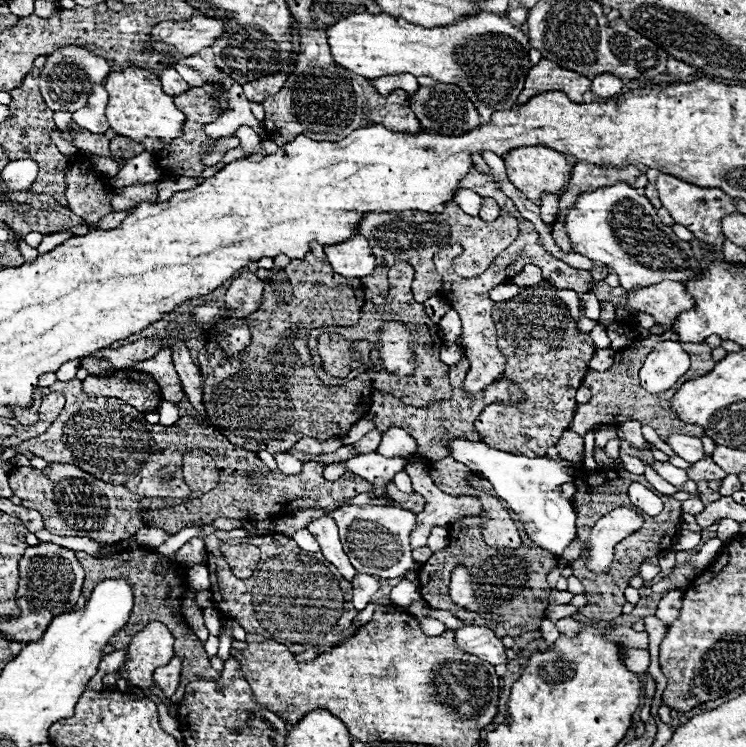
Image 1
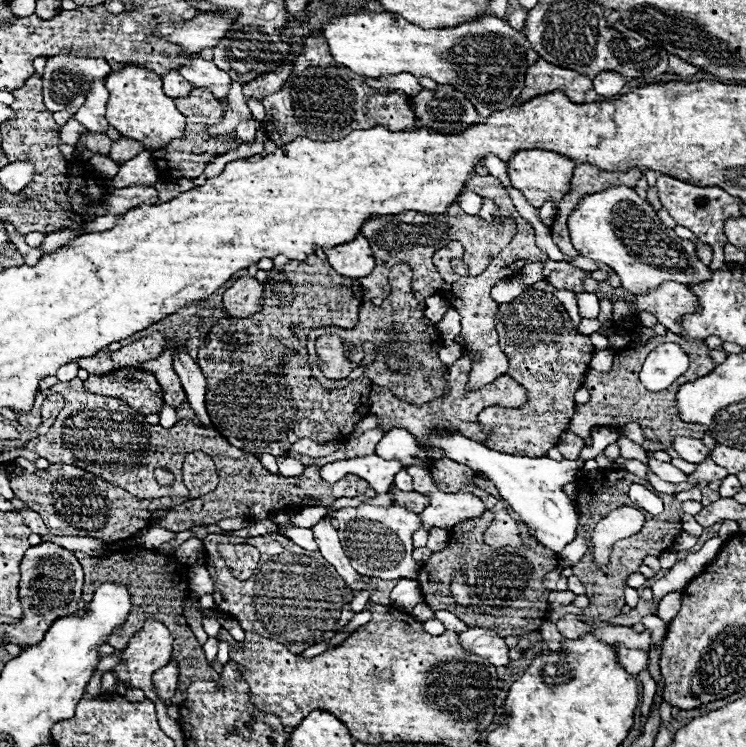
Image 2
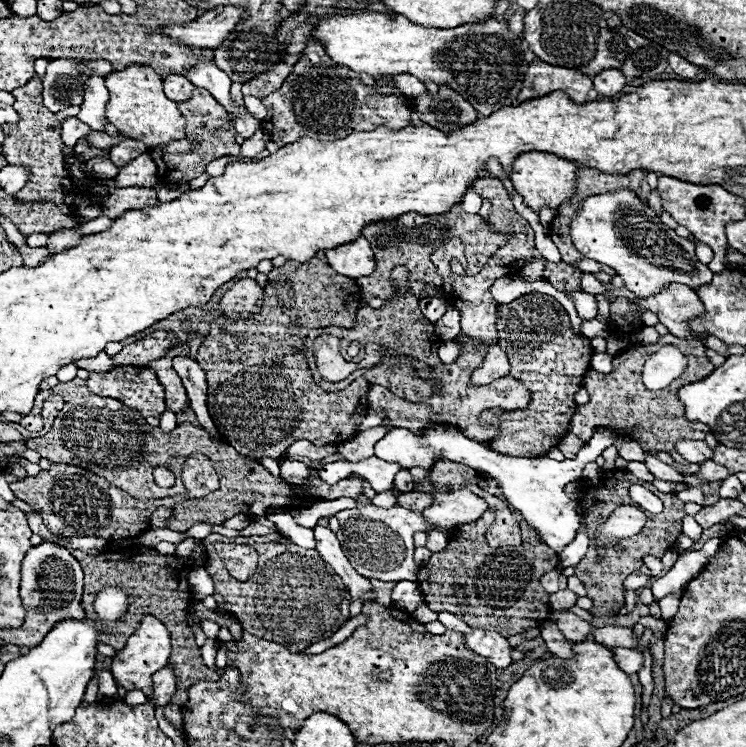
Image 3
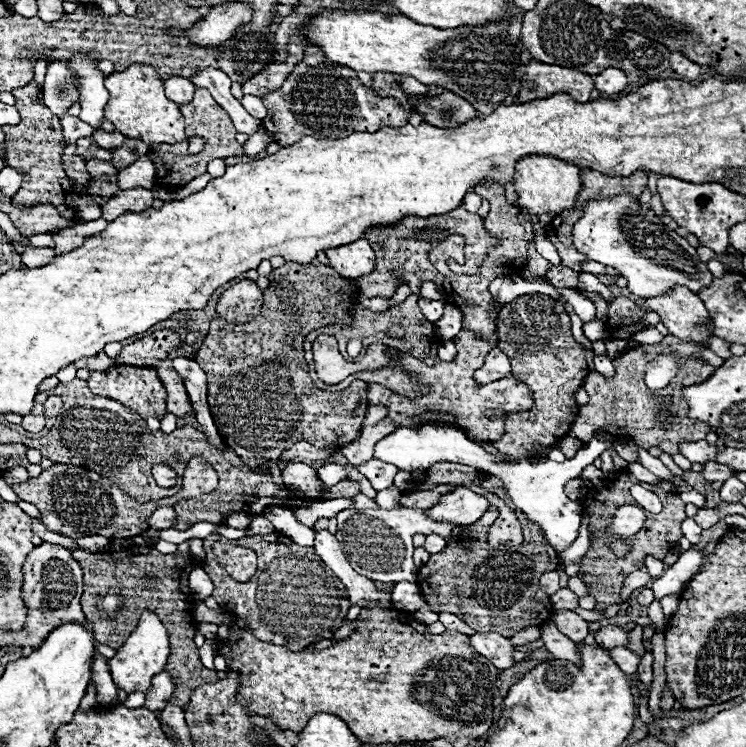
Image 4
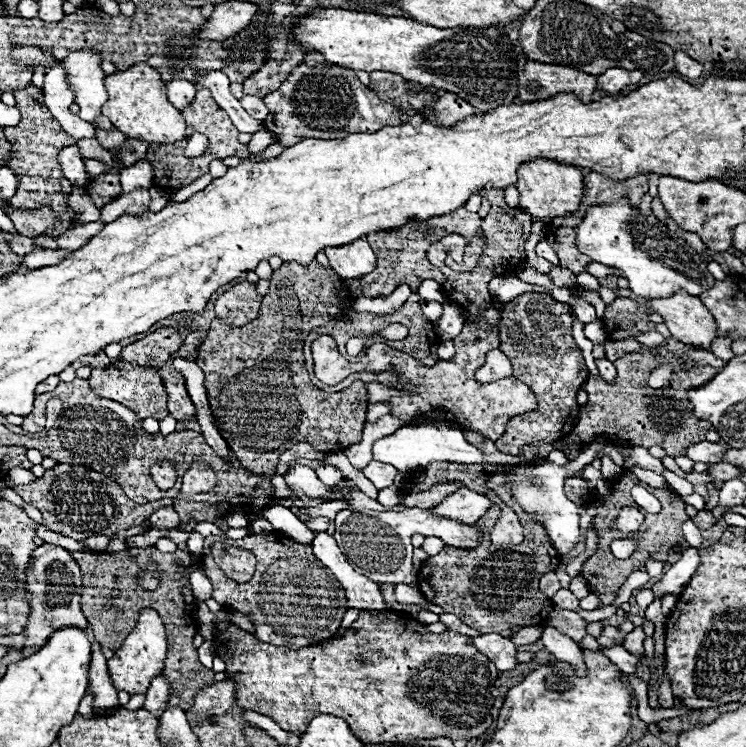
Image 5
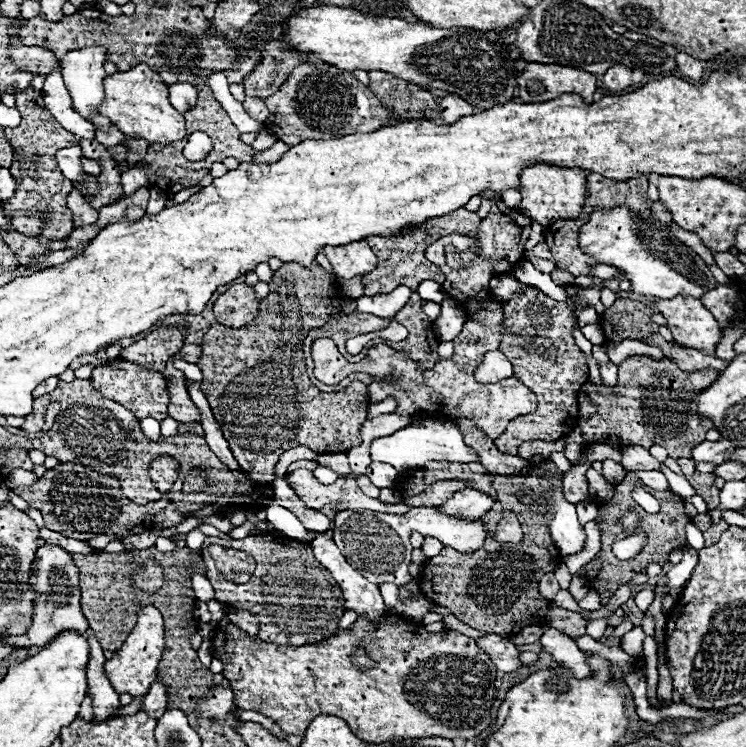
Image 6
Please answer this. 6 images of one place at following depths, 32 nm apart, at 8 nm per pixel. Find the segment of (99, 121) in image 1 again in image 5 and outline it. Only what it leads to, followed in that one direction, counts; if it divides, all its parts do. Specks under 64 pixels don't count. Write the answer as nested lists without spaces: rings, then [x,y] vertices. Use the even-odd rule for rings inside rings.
[[[94,50],[72,52],[66,60],[66,72],[70,86],[76,92],[76,104],[80,106],[80,118],[96,126],[96,118],[102,116],[102,106],[108,98],[102,84],[104,72],[100,68],[102,58]]]

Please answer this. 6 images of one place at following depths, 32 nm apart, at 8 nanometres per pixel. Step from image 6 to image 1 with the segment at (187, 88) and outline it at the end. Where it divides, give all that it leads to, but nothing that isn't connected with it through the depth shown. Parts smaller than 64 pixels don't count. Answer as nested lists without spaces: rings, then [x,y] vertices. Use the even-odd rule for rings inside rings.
[[[174,68],[162,70],[160,82],[162,82],[162,90],[164,90],[166,94],[172,94],[172,96],[176,96],[176,94],[180,94],[180,92],[186,92],[186,88],[190,88],[190,86],[180,78],[180,74],[178,74]]]

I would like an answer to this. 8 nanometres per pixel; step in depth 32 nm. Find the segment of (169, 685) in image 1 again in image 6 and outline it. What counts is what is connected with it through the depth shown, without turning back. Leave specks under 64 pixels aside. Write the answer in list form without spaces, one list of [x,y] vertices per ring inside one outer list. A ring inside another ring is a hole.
[[[154,680],[154,684],[150,686],[148,694],[144,696],[144,704],[142,704],[142,710],[152,714],[154,718],[160,718],[164,712],[166,712],[166,706],[168,706],[168,694],[166,694],[168,686],[162,682],[162,680]]]

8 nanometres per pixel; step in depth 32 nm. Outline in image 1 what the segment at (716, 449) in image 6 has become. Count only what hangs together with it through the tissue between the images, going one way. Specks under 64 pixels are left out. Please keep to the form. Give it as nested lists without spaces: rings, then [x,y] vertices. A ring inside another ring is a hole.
[[[670,434],[666,438],[666,444],[680,456],[684,458],[686,462],[696,462],[696,460],[702,460],[704,456],[704,448],[702,448],[702,442],[694,436],[686,436],[686,434]]]

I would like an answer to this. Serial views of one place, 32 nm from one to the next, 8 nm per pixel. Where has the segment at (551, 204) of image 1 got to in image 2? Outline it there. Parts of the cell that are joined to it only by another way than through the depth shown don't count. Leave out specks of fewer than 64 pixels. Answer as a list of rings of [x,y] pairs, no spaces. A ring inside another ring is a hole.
[[[546,200],[546,204],[540,208],[540,218],[546,226],[552,226],[554,224],[554,218],[556,218],[556,204],[554,200]]]

